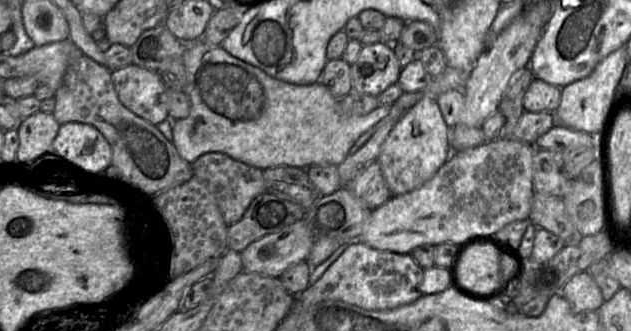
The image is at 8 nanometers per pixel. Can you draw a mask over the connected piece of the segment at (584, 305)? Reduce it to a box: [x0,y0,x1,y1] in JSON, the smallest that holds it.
[560,271,605,311]

